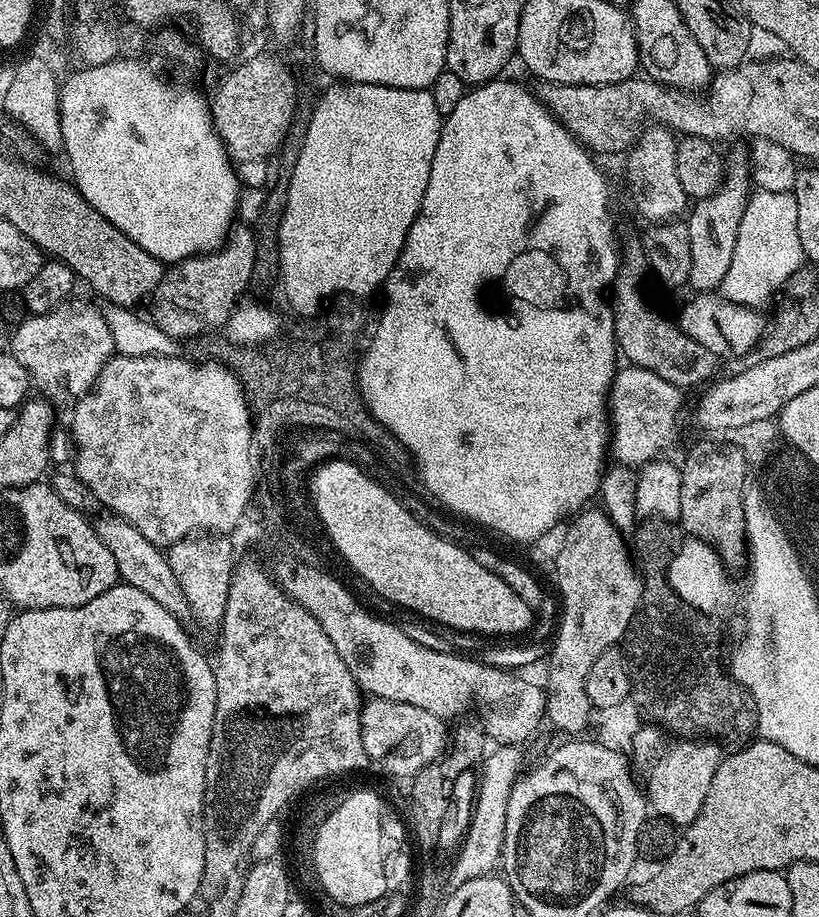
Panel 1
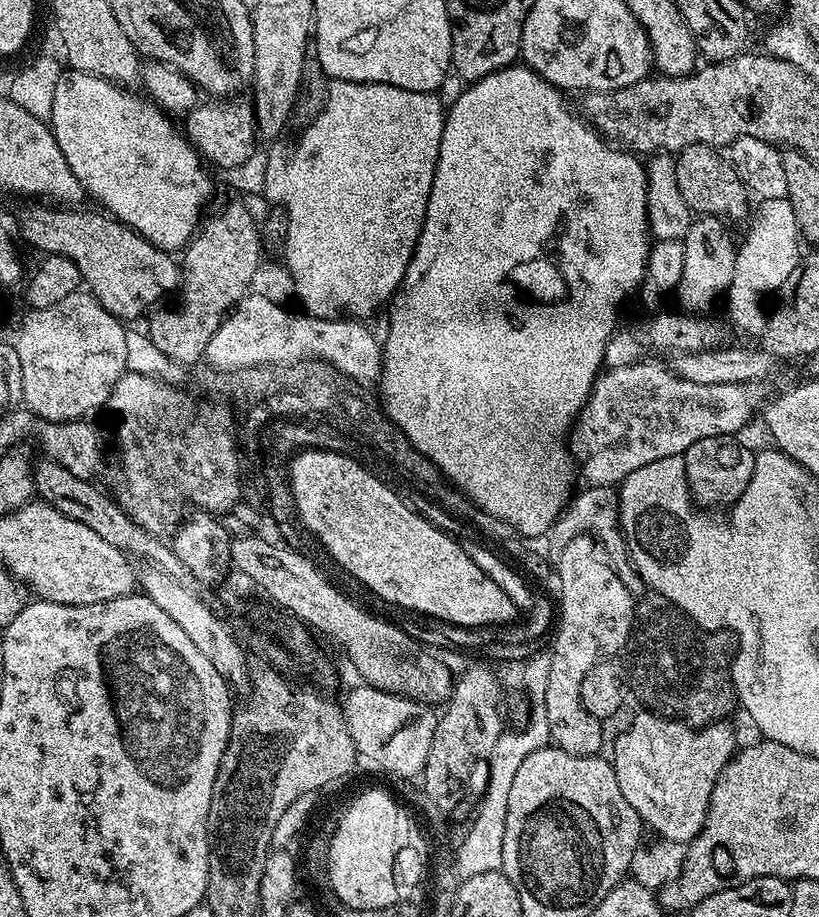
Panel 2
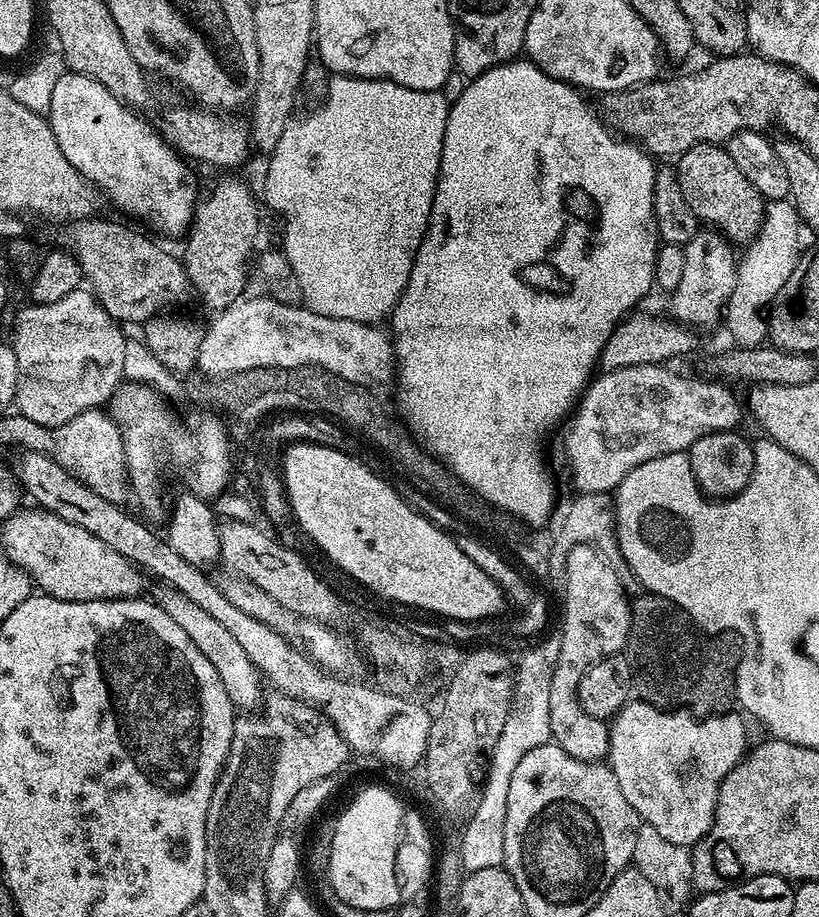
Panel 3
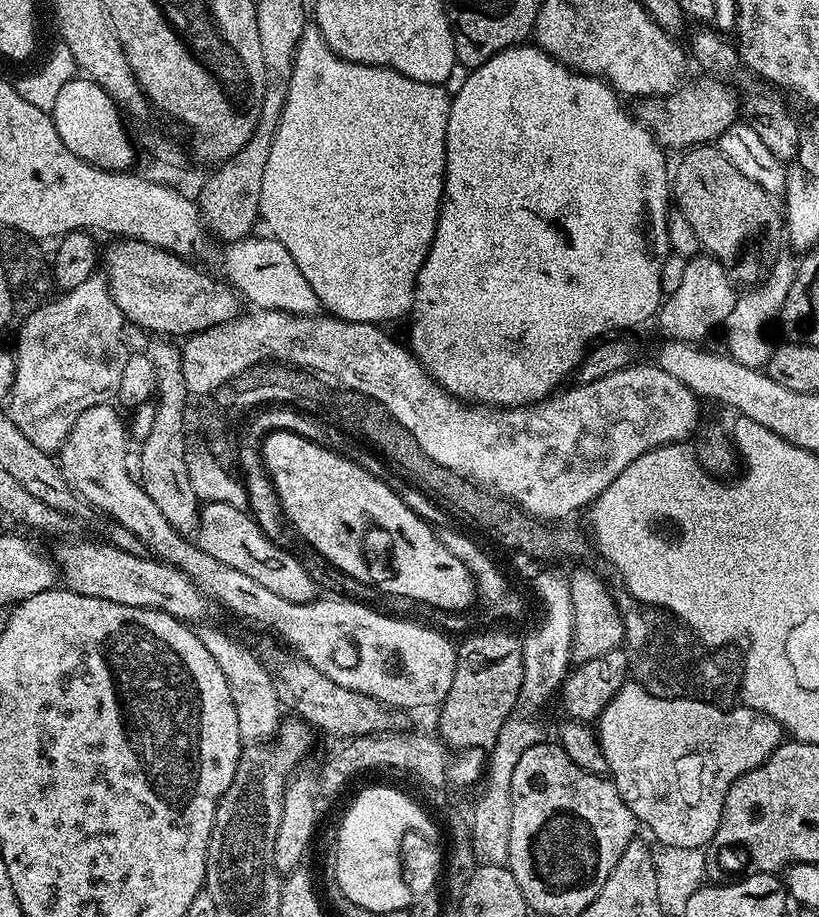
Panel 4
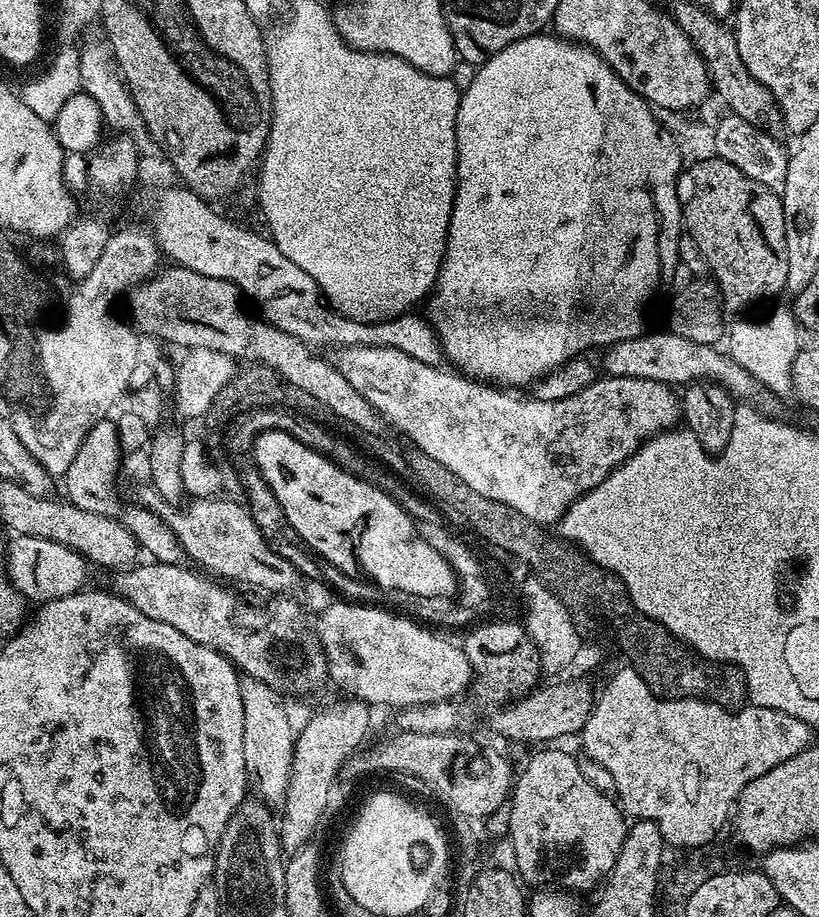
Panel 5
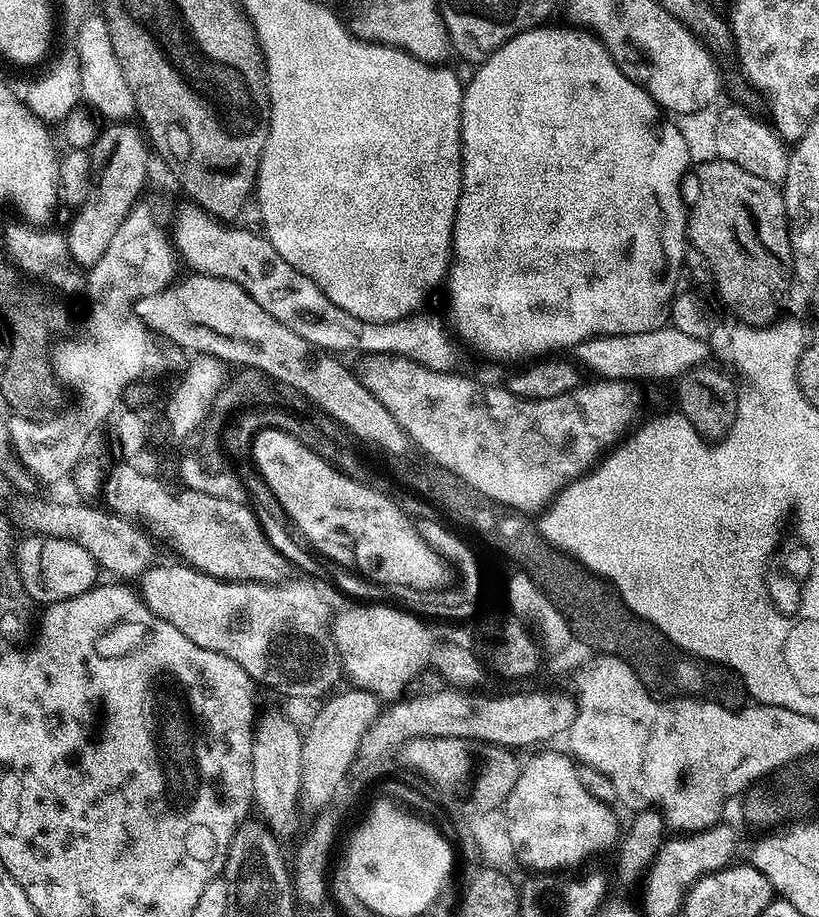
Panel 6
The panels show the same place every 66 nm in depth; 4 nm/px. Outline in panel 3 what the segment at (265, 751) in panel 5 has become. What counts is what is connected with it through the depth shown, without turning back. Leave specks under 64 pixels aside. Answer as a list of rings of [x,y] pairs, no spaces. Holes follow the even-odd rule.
[[[177,595],[175,599],[163,601],[162,606],[166,614],[170,614],[170,618],[174,618],[174,622],[178,622],[182,630],[186,630],[186,638],[190,638],[190,642],[194,642],[194,646],[198,646],[198,650],[202,650],[206,658],[210,658],[210,666],[218,670],[218,678],[222,678],[222,686],[226,686],[226,694],[233,708],[243,710],[243,708],[258,707],[259,709],[262,677],[254,662],[250,662],[250,657],[242,650],[241,644],[231,636],[226,626],[221,626],[213,616],[206,614],[206,610],[194,606],[194,602],[190,602],[184,596]]]

